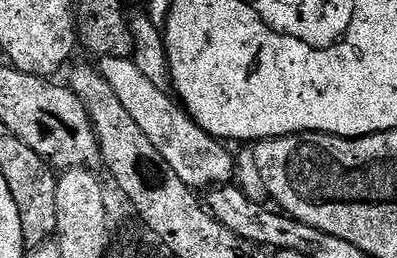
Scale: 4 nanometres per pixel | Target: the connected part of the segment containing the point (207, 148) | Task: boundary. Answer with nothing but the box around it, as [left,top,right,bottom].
[99,57,233,189]

